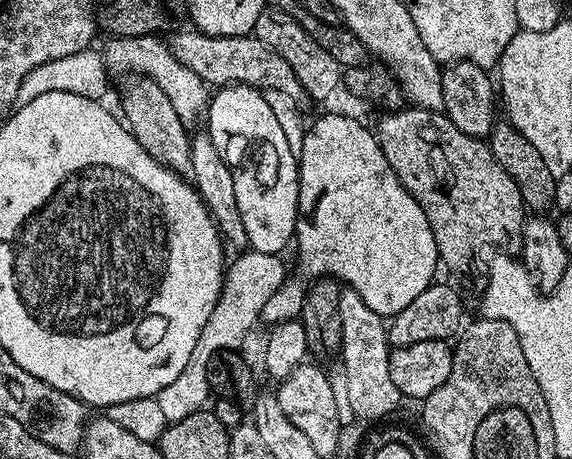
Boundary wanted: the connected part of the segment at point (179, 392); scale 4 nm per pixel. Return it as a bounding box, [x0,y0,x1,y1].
[156,249,288,423]

